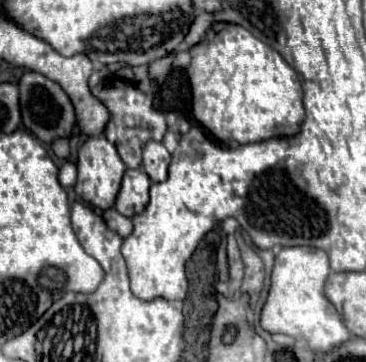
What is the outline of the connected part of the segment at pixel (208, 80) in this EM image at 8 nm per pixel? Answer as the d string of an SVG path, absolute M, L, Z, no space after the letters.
M215 23L205 39L201 39L193 49L191 49L191 67L189 67L189 81L191 81L191 89L193 89L193 117L211 131L212 136L221 142L237 142L237 143L259 143L259 141L267 141L273 137L293 137L299 133L303 121L305 121L305 109L303 109L303 89L301 89L301 81L299 75L295 73L295 69L269 45L265 45L263 41L259 41L257 37L253 37L245 27L241 25L233 25L233 23Z

